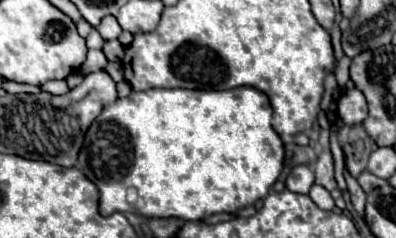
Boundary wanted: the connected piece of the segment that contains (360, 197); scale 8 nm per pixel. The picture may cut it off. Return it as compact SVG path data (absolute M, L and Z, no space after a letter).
M346 167L344 169L344 178L347 183L347 190L350 193L353 208L358 213L358 215L363 220L365 220L364 209L365 209L365 204L366 204L366 194L360 187L358 181L348 173Z

